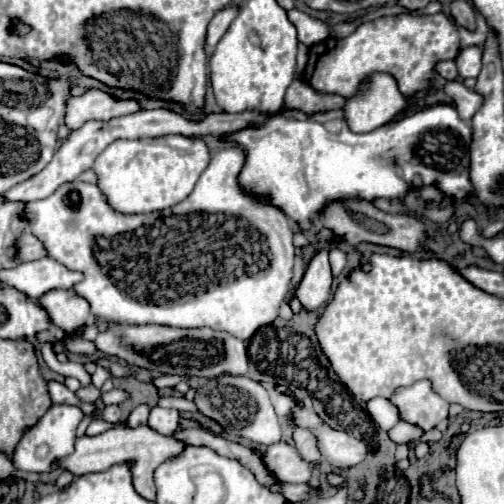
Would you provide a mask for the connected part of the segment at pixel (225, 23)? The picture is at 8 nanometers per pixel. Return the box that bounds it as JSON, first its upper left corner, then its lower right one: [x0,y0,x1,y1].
[208,6,238,46]

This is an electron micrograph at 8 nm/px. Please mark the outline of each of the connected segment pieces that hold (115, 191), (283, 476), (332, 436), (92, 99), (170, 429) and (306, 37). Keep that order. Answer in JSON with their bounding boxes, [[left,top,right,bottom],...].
[[94,136,210,212],[264,440,318,484],[288,400,370,468],[66,90,140,130],[148,406,180,436],[288,8,332,46]]

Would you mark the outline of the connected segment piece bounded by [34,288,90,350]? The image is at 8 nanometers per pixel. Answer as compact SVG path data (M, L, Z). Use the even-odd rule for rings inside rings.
M50 290L44 296L34 298L38 306L48 312L48 318L54 326L64 330L66 338L58 344L66 350L66 340L80 340L88 322L90 322L90 304L86 298L70 290Z

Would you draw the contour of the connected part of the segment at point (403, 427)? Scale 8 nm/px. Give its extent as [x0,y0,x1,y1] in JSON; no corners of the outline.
[388,422,422,444]

